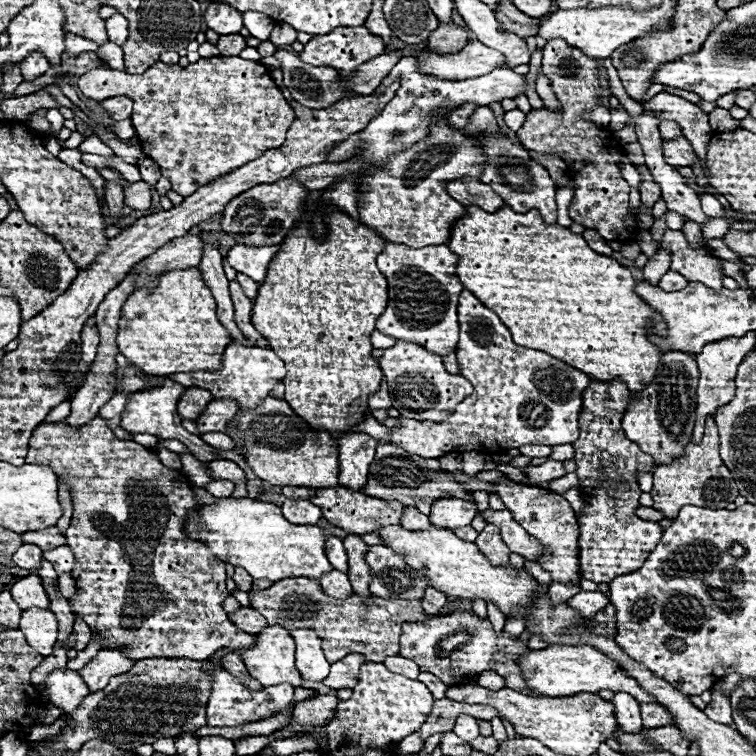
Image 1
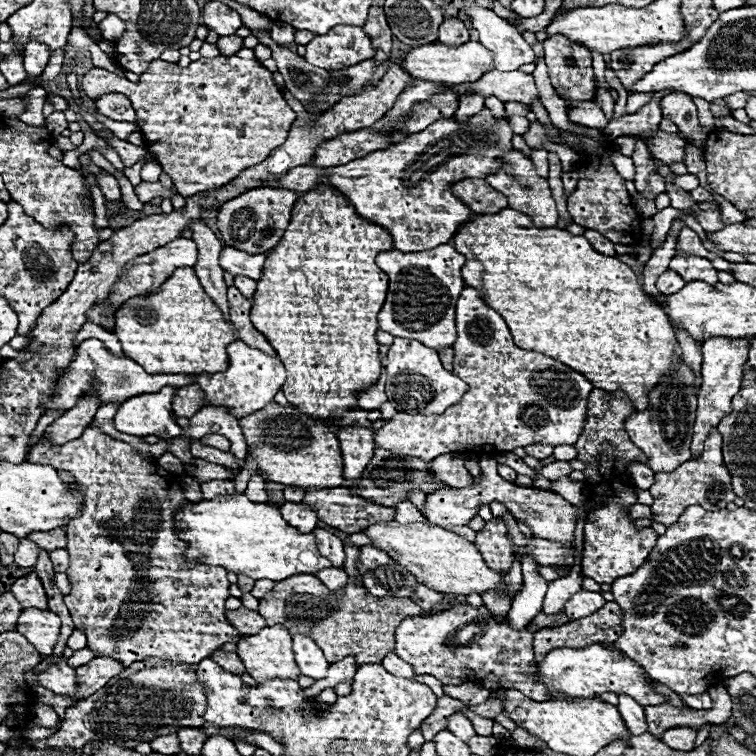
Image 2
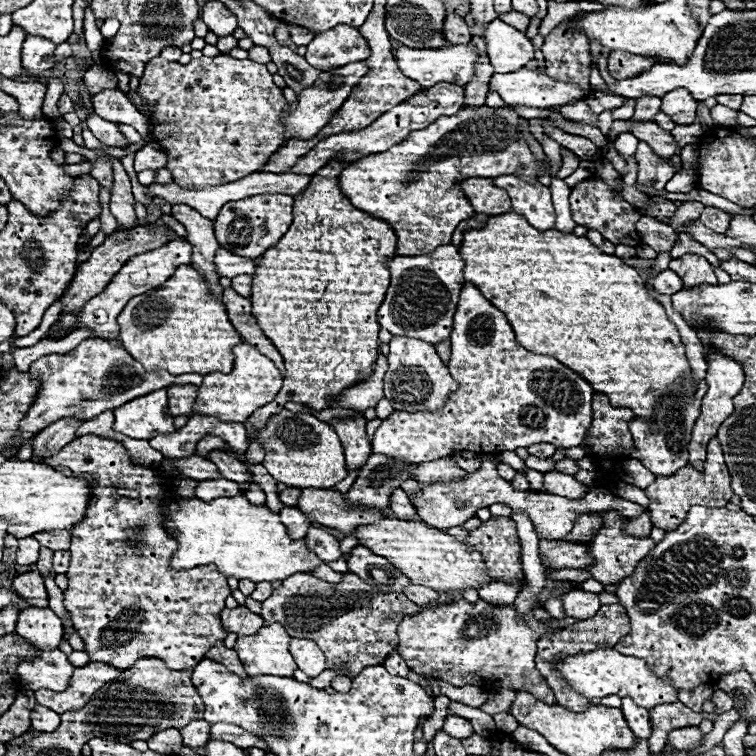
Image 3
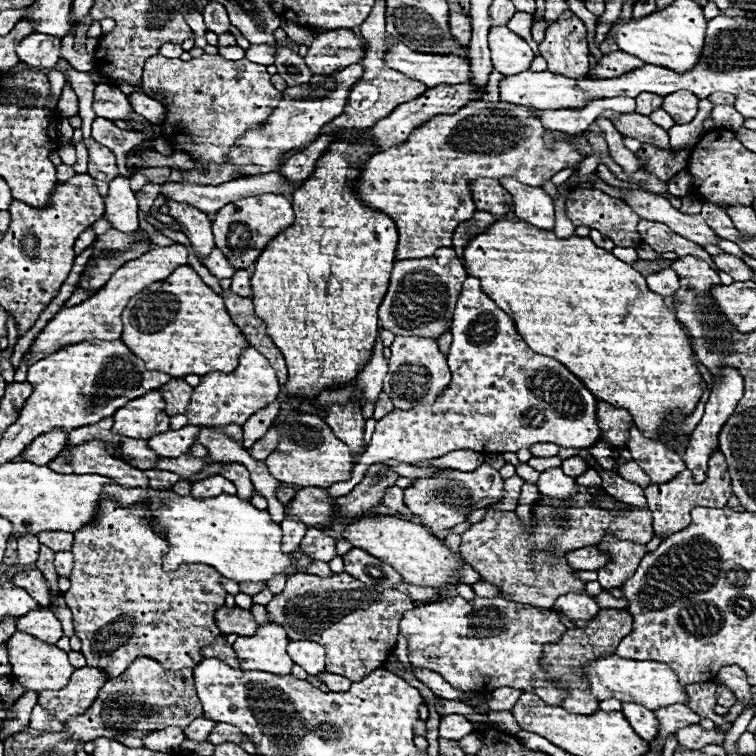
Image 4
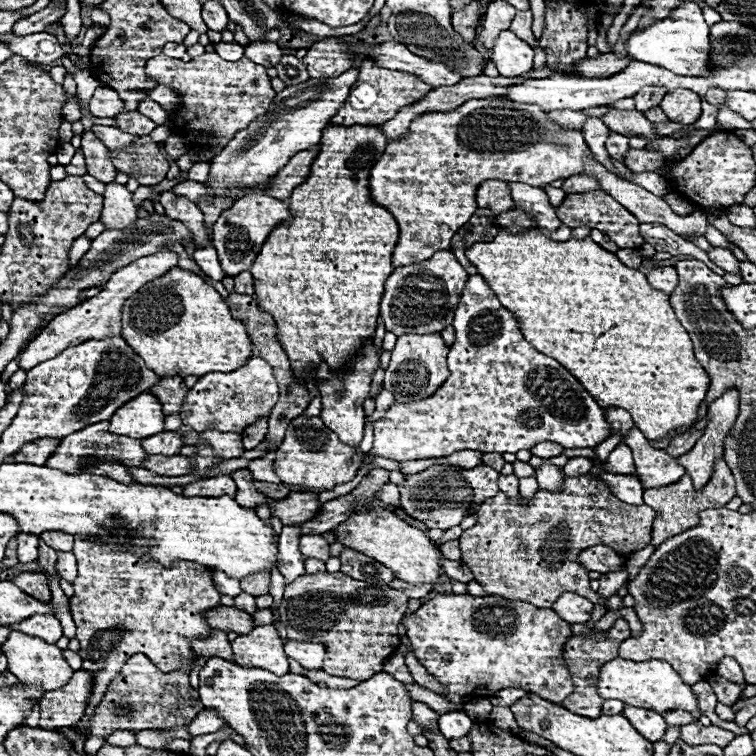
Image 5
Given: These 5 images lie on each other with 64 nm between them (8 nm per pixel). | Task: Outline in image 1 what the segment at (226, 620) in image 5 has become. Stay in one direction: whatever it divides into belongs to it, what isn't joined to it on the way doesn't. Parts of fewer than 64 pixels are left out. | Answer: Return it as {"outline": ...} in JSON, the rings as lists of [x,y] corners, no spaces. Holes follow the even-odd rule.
{"outline":[[[238,608],[236,612],[230,612],[228,618],[234,626],[238,626],[246,634],[258,634],[262,632],[262,628],[268,626],[266,618],[258,614],[254,608]]]}

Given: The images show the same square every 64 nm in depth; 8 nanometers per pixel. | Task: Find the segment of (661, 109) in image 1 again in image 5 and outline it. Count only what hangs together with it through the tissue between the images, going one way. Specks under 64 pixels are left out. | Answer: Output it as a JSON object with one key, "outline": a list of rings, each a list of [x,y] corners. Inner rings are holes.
{"outline":[[[678,88],[674,92],[668,92],[662,102],[662,110],[666,112],[668,120],[680,122],[680,124],[694,124],[702,114],[702,98],[696,92],[690,92],[686,88]]]}

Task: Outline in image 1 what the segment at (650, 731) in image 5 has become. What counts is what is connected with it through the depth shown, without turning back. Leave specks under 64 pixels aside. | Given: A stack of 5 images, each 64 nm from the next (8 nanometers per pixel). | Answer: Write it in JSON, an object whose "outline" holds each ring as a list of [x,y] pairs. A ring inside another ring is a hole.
{"outline":[[[618,692],[618,694],[614,694],[612,704],[616,706],[616,718],[618,718],[622,732],[636,734],[644,728],[642,718],[640,718],[640,704],[634,700],[634,696],[630,696],[626,692]]]}

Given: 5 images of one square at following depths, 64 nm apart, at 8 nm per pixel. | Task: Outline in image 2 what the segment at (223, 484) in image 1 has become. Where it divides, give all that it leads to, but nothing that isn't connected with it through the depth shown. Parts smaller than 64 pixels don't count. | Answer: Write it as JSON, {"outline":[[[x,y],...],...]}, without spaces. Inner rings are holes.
{"outline":[[[210,480],[210,482],[202,482],[200,484],[200,490],[202,490],[204,500],[214,500],[218,496],[236,494],[234,480]]]}

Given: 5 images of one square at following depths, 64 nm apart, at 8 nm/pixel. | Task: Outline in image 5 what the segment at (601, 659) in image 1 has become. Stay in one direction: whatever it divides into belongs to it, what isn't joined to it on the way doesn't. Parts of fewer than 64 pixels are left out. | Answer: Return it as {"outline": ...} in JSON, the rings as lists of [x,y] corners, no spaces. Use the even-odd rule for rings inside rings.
{"outline":[[[616,658],[606,662],[600,668],[600,678],[598,678],[598,694],[604,696],[606,700],[622,700],[628,706],[636,708],[646,708],[658,714],[666,714],[670,710],[686,710],[694,718],[700,718],[700,706],[698,698],[692,692],[690,684],[684,684],[680,676],[672,670],[670,664],[660,662],[660,660],[648,660],[648,662],[632,662],[624,658]]]}

